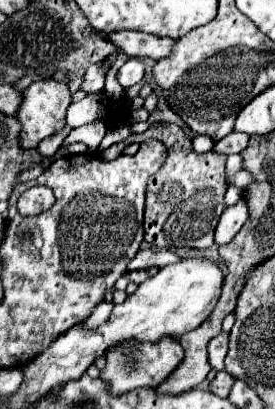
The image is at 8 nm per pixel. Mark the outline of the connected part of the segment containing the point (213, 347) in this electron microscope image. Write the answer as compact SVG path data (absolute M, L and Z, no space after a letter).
M221 332L217 338L209 342L209 362L215 370L223 370L223 360L227 356L227 336L229 334Z

